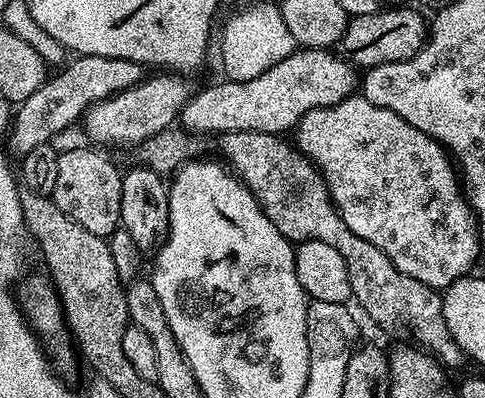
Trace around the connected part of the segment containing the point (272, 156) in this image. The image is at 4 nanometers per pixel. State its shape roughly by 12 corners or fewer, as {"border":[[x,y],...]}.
{"border":[[223,132],[221,159],[286,240],[328,242],[353,303],[453,370],[442,292],[356,238],[289,139]]}

